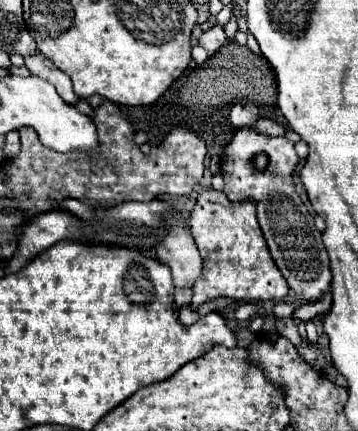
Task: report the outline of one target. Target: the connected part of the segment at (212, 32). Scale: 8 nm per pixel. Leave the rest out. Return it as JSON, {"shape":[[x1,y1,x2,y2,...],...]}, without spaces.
{"shape":[[213,26,213,28,205,30,199,38,199,46,203,46,209,54,215,54,225,44,227,44,227,36,221,26]]}

